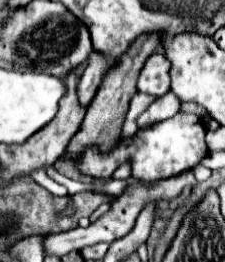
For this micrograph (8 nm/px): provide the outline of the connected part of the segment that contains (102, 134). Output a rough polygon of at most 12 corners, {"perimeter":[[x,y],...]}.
{"perimeter":[[145,33],[105,73],[81,129],[67,147],[111,149],[137,73],[157,49],[161,33]]}

